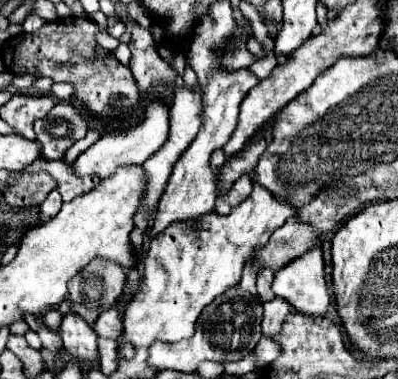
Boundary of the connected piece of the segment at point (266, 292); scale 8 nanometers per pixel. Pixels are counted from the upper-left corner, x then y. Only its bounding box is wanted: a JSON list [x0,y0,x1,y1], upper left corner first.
[257,268,275,302]

